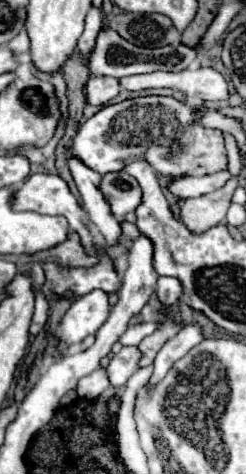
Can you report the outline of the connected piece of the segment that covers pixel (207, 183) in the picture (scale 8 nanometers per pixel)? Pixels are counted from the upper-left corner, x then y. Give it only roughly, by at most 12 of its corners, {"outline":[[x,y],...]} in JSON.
{"outline":[[228,170],[208,176],[174,178],[170,194],[198,198],[222,188]]}

